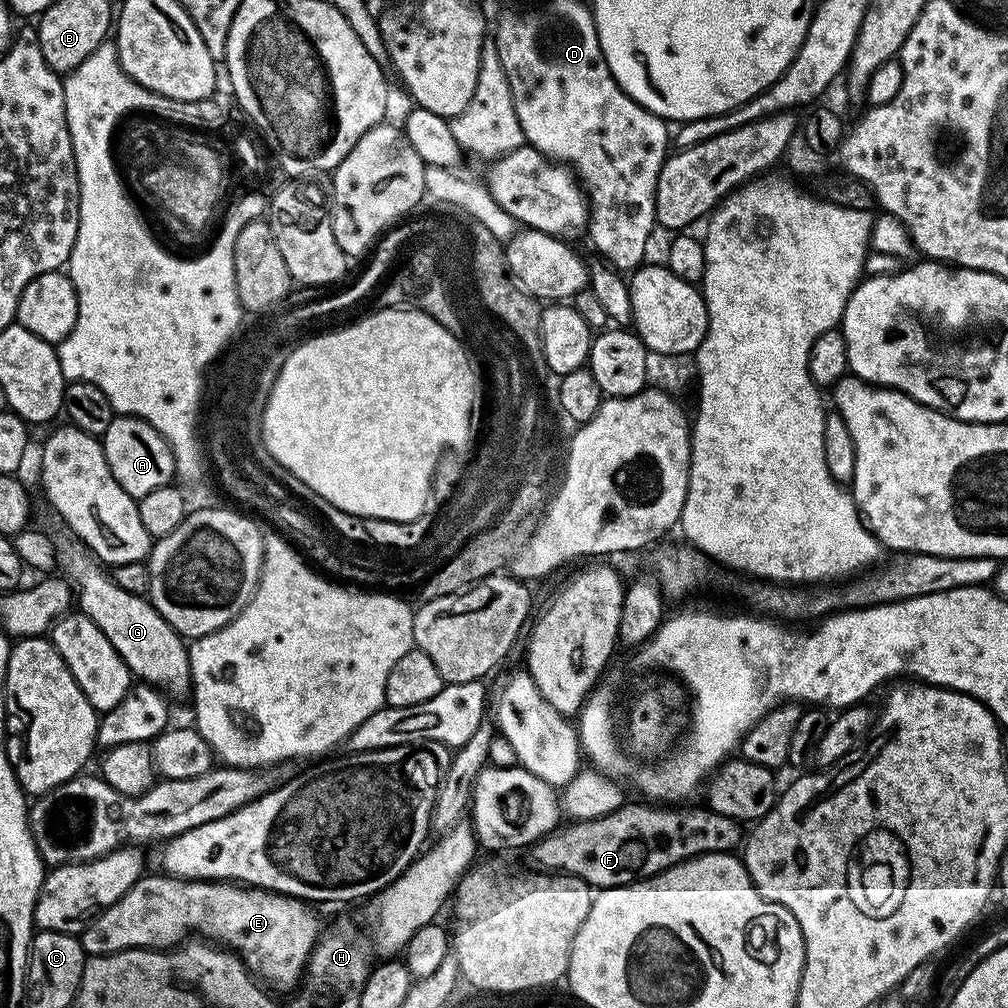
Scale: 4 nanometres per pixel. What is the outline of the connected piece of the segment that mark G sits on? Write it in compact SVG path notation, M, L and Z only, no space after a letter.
M72 544L62 548L58 564L61 569L64 567L63 575L78 593L79 611L89 616L98 630L110 638L110 646L118 650L137 681L151 684L165 694L173 692L180 696L184 692L185 695L192 687L192 671L188 661L188 644L180 633L156 613L156 609L144 596L135 596L122 590L122 586L118 586L109 573L107 576L104 573L107 571L87 551Z

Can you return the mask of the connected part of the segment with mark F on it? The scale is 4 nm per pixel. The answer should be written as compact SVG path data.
M648 802L639 803L625 803L623 807L596 820L569 823L568 829L560 826L540 840L534 841L526 852L529 862L536 867L533 869L543 870L548 874L576 876L596 890L621 888L623 884L635 884L648 879L649 876L656 876L667 868L682 864L694 856L704 856L707 852L731 853L735 849L732 847L736 843L737 845L741 843L741 825L707 807L701 806L701 808L692 808L689 812L683 812L685 809L680 806L653 806Z

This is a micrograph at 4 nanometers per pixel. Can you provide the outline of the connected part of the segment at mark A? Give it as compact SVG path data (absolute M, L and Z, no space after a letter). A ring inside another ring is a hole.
M113 415L110 426L106 426L102 437L106 462L110 466L110 474L126 490L126 494L137 498L150 494L150 490L167 488L173 483L176 476L176 460L172 457L172 447L165 440L164 435L158 430L154 430L145 420L139 420L137 416Z

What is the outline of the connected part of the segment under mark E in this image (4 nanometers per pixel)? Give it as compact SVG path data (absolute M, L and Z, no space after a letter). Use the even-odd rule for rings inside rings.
M159 875L141 876L134 882L134 886L130 886L130 890L126 890L126 894L122 894L118 902L87 921L78 939L89 957L111 956L114 952L127 952L130 948L171 950L183 945L190 934L195 934L205 941L215 942L235 952L253 977L259 978L265 985L273 984L276 988L292 990L301 983L310 954L322 935L320 920L308 909L311 907L305 901L281 896L279 892L269 892L263 888L241 886L235 882L180 880L177 876Z

